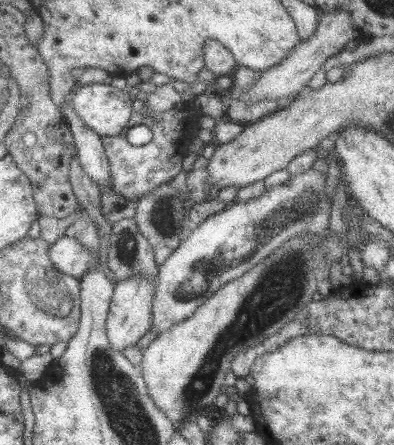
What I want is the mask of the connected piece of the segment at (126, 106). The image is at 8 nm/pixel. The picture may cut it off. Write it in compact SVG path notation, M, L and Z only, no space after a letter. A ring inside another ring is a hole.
M91 83L75 85L73 92L74 112L94 133L100 137L114 137L126 129L132 114L132 100L127 89Z

